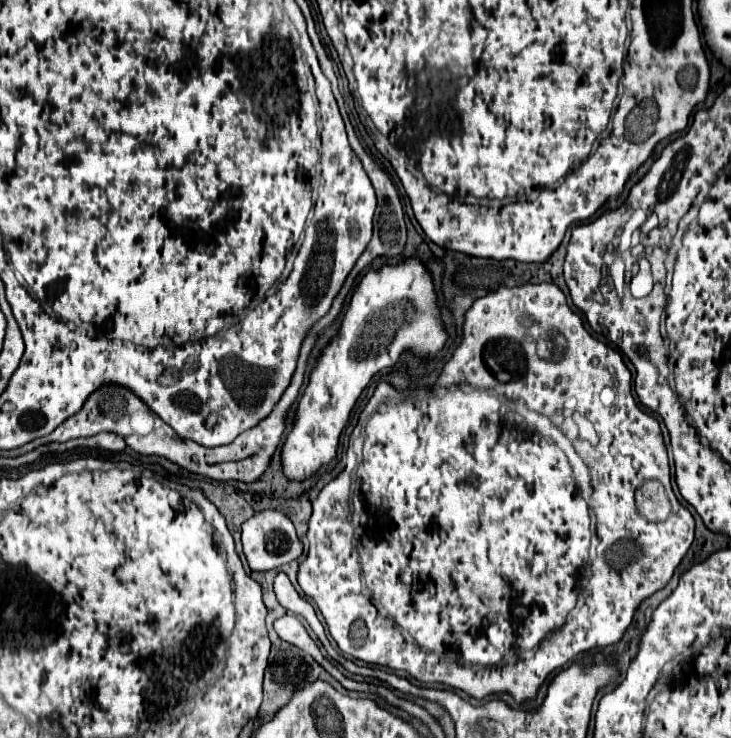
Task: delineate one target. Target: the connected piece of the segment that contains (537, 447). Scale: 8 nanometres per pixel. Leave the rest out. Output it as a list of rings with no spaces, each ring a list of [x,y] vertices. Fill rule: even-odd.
[[[539,283],[539,285],[521,285],[521,287],[499,287],[497,291],[493,291],[493,293],[489,293],[489,295],[485,295],[485,297],[481,297],[481,299],[477,299],[473,305],[471,305],[471,309],[465,313],[465,323],[463,323],[463,337],[461,337],[461,343],[459,343],[459,347],[455,349],[455,353],[451,355],[451,359],[449,359],[449,363],[443,367],[443,371],[441,371],[441,375],[439,375],[439,379],[436,384],[431,389],[418,389],[413,391],[397,391],[393,385],[389,385],[387,381],[380,381],[377,385],[377,388],[368,402],[368,405],[364,408],[362,413],[360,414],[358,423],[354,430],[350,435],[350,439],[358,438],[360,435],[363,436],[364,444],[363,444],[363,459],[361,459],[361,463],[359,463],[359,467],[357,467],[357,471],[355,474],[356,486],[351,495],[351,472],[356,467],[357,463],[357,455],[352,451],[350,446],[350,451],[347,452],[347,456],[349,458],[349,465],[331,481],[331,483],[327,483],[323,489],[321,489],[321,493],[317,495],[317,499],[315,499],[315,503],[313,503],[313,515],[309,519],[309,531],[307,531],[307,539],[309,539],[309,552],[307,553],[307,559],[299,565],[299,573],[297,573],[297,581],[299,581],[299,585],[301,585],[301,591],[309,597],[309,599],[313,599],[315,603],[317,603],[317,607],[319,607],[319,611],[321,611],[321,615],[325,617],[325,623],[327,623],[327,627],[329,627],[329,633],[331,633],[331,637],[335,639],[335,643],[339,645],[339,649],[345,653],[345,655],[349,655],[349,657],[353,657],[353,659],[357,659],[357,661],[363,661],[365,665],[379,665],[379,667],[389,667],[389,669],[393,669],[393,671],[407,671],[413,679],[417,679],[417,681],[421,681],[421,683],[443,683],[443,685],[447,685],[447,687],[453,687],[453,689],[459,689],[459,691],[463,691],[463,693],[467,693],[469,697],[473,697],[473,699],[477,699],[477,701],[481,701],[481,699],[485,699],[487,695],[493,695],[493,693],[507,693],[507,695],[511,695],[513,697],[513,701],[515,703],[527,703],[527,701],[535,701],[535,697],[537,697],[537,691],[541,689],[541,685],[543,685],[543,681],[553,673],[553,671],[557,671],[557,669],[563,669],[567,663],[571,663],[571,661],[575,661],[575,659],[579,659],[583,653],[589,653],[591,649],[605,649],[605,647],[609,647],[609,645],[615,645],[615,643],[619,643],[621,641],[621,637],[623,637],[623,633],[627,631],[627,627],[629,627],[629,619],[633,619],[633,613],[637,611],[637,607],[639,607],[639,603],[641,601],[645,601],[647,597],[651,597],[653,593],[657,593],[659,589],[663,589],[665,585],[667,585],[667,581],[671,579],[671,575],[673,575],[673,571],[677,569],[677,565],[681,563],[681,559],[685,557],[685,553],[689,551],[689,547],[691,547],[691,543],[694,541],[695,535],[695,520],[693,515],[677,501],[677,497],[673,495],[673,491],[671,491],[671,485],[669,485],[669,461],[667,461],[667,449],[665,449],[665,443],[663,443],[663,435],[661,435],[661,427],[659,427],[659,423],[657,423],[657,419],[655,417],[651,417],[651,415],[647,415],[645,411],[641,411],[639,409],[639,405],[635,403],[635,399],[633,399],[633,395],[631,395],[631,373],[629,373],[629,369],[625,367],[625,363],[623,363],[623,357],[613,349],[613,347],[609,347],[609,345],[605,345],[605,343],[601,343],[601,341],[597,341],[597,339],[593,339],[589,333],[587,333],[587,329],[583,327],[583,321],[581,321],[581,317],[577,315],[577,313],[573,313],[571,311],[571,307],[567,305],[567,297],[565,297],[565,293],[557,287],[557,285],[553,285],[553,283]],[[521,319],[527,319],[525,323],[527,325],[523,325],[521,323]],[[485,353],[491,353],[491,357],[495,359],[495,367],[503,367],[503,369],[511,369],[509,371],[509,375],[511,375],[511,379],[507,379],[507,381],[501,381],[505,375],[495,375],[495,371],[491,371],[487,365],[485,365],[485,361],[483,361],[483,355]],[[605,387],[611,387],[611,397],[605,397],[603,395],[603,389]],[[574,402],[574,412],[581,413],[583,417],[587,417],[591,423],[593,423],[593,427],[595,427],[595,431],[597,431],[597,437],[599,437],[599,445],[597,447],[591,447],[590,442],[583,439],[575,439],[575,437],[579,437],[578,426],[574,422],[572,416],[566,414],[564,411],[565,407],[569,406],[569,403],[572,404]],[[559,415],[563,415],[563,419],[567,421],[567,423],[563,423],[561,427],[557,427],[555,425],[555,421],[553,421],[553,417],[559,417]],[[641,479],[659,479],[663,485],[665,485],[665,491],[667,491],[667,495],[669,495],[669,499],[671,499],[671,505],[673,505],[673,511],[671,511],[671,515],[669,515],[669,519],[667,521],[661,521],[661,523],[649,523],[645,517],[639,517],[639,513],[637,513],[637,509],[635,509],[635,499],[633,499],[633,495],[635,495],[635,489],[641,485]],[[589,507],[591,507],[591,511],[593,511],[593,515],[599,519],[599,527],[597,527],[597,535],[599,535],[599,539],[601,539],[601,545],[597,547],[597,559],[593,561],[593,565],[591,565],[591,571],[593,571],[593,575],[591,575],[591,579],[589,579],[589,585],[587,585],[587,591],[585,591],[585,605],[577,611],[577,615],[575,615],[575,619],[571,619],[571,623],[567,623],[567,617],[569,617],[569,613],[577,607],[577,597],[579,597],[579,589],[577,589],[577,585],[579,585],[579,571],[581,571],[581,567],[589,561],[589,547],[591,547],[591,537],[593,537],[593,531],[591,531],[591,513],[589,513]],[[351,523],[355,525],[355,527],[363,527],[363,535],[359,537],[359,543],[357,543],[357,553],[359,553],[359,561],[355,559],[355,555],[353,555],[353,551],[351,551],[351,535],[353,535],[353,527],[351,527]],[[363,587],[367,587],[367,591],[369,591],[369,595],[371,595],[371,599],[367,599],[367,597],[363,597],[361,595],[361,589]],[[377,607],[379,609],[385,609],[385,613],[387,613],[387,617],[381,617],[381,615],[377,615]],[[401,631],[405,631],[411,639],[413,639],[413,643],[403,643],[403,635],[401,635]],[[531,649],[535,649],[535,655],[533,659],[529,659],[529,661],[519,661],[519,663],[515,663],[515,665],[505,665],[505,655],[509,653],[509,651],[515,651],[517,655],[521,655],[523,651],[531,651]],[[403,655],[409,655],[409,663],[403,663]]]

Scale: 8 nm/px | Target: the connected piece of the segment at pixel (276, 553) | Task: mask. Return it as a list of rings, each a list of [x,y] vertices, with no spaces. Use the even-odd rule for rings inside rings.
[[[261,511],[243,523],[243,551],[253,571],[267,571],[291,563],[303,555],[303,545],[291,519],[281,511]]]

